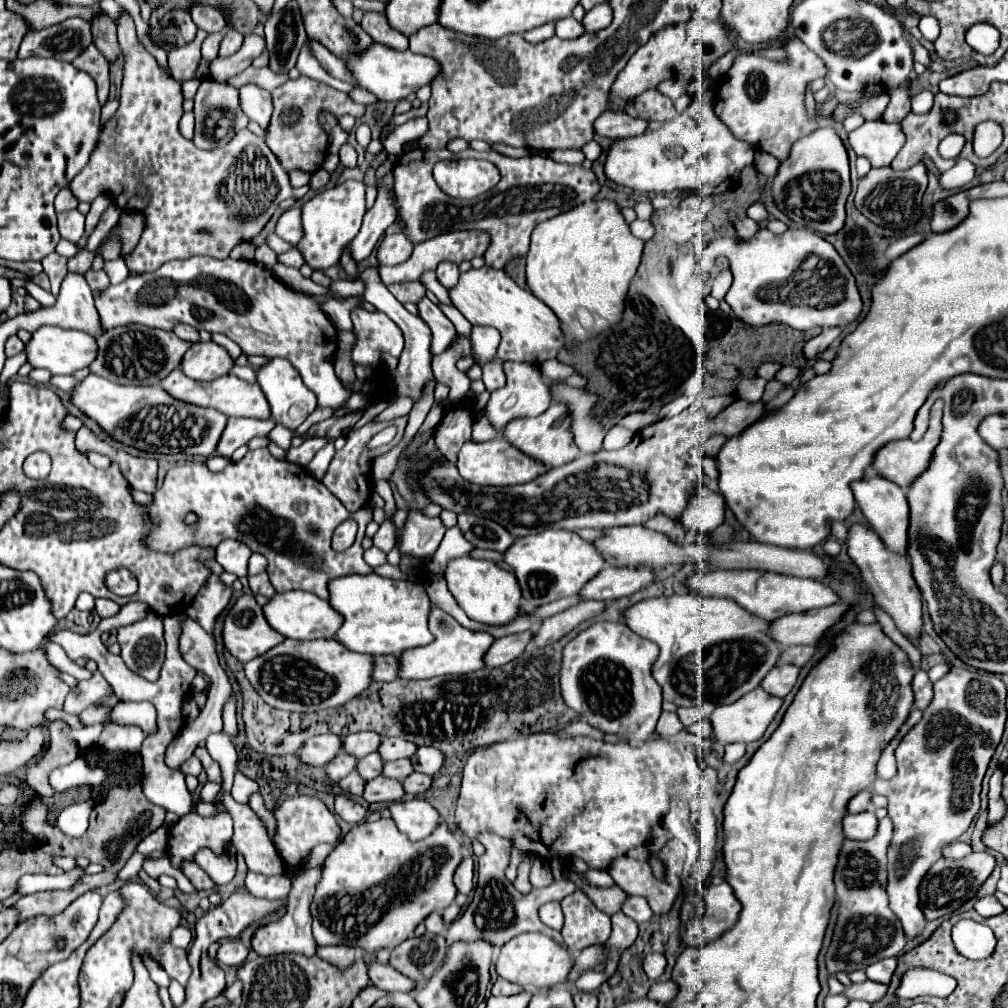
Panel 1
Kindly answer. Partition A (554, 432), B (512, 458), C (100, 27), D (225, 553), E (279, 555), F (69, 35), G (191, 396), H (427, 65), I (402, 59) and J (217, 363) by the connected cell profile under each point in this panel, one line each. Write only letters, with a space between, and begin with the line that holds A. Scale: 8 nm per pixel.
A
B
C
D
E
F
G
H I
J

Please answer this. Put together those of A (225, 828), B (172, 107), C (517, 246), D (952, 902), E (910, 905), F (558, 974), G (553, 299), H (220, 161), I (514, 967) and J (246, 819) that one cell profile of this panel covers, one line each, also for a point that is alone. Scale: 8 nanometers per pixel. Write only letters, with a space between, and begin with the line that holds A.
A
B H
C
D
E
F I
G
J

